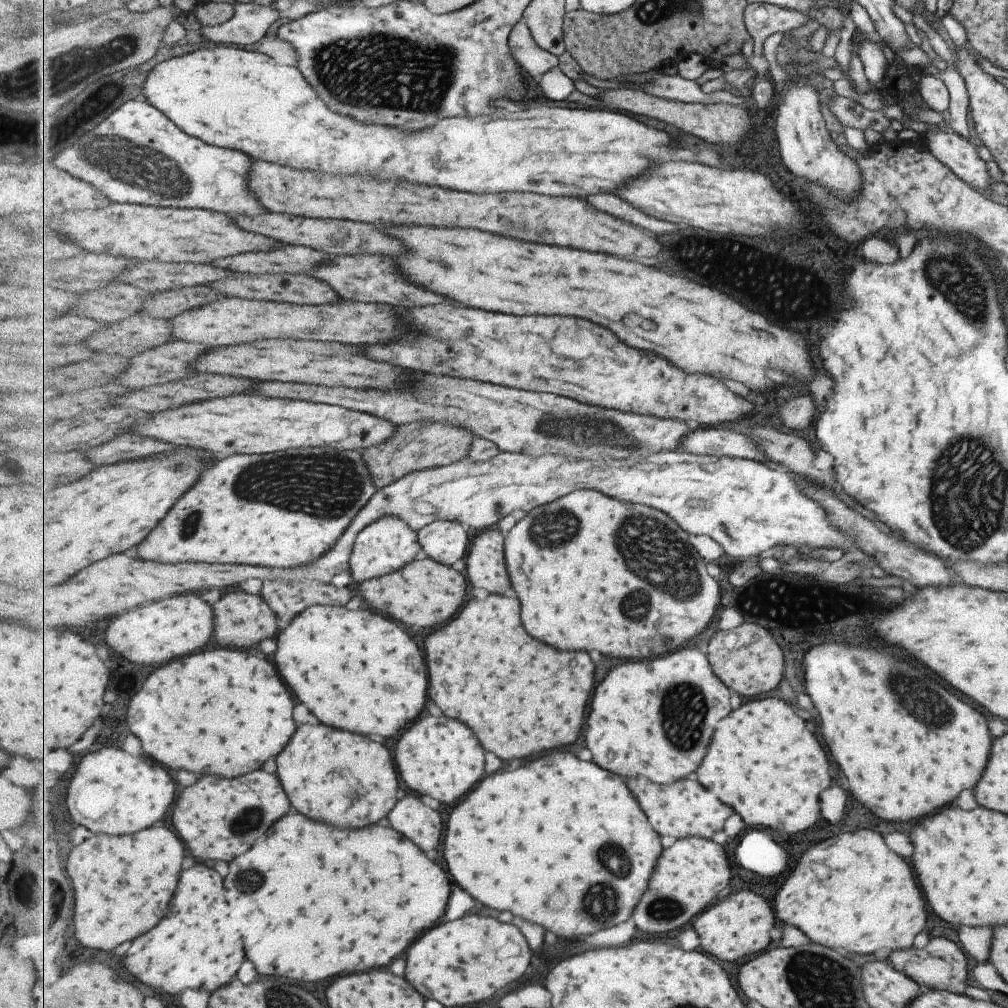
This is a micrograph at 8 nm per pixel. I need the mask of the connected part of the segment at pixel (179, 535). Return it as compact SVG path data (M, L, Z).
M320 446L269 454L236 454L205 468L197 484L181 496L155 530L138 544L136 557L163 564L219 562L273 568L307 566L337 544L377 491L369 465L359 451Z

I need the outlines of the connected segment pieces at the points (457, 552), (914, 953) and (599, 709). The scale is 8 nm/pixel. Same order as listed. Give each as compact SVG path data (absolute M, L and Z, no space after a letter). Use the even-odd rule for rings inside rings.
M437 520L418 532L422 556L435 558L437 562L452 567L467 554L469 534L458 522Z
M943 937L930 938L929 942L923 948L906 948L905 950L896 950L890 952L887 962L897 972L905 972L911 976L913 970L913 982L923 989L940 990L953 994L965 995L964 990L967 986L967 960L961 953L961 950L951 940Z
M681 648L663 658L627 660L611 668L593 697L585 741L593 752L593 760L603 768L623 776L649 776L654 782L671 784L689 776L699 768L707 746L715 734L715 726L731 712L731 690L713 672L711 662L701 648Z

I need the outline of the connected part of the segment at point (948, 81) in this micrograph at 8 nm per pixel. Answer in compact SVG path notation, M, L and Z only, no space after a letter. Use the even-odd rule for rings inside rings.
M951 63L948 64L945 70L939 72L935 78L943 82L949 95L949 119L946 121L947 126L951 128L952 133L967 140L969 136L969 128L967 126L967 107L969 107L969 98L963 78L959 76L958 72L953 70Z

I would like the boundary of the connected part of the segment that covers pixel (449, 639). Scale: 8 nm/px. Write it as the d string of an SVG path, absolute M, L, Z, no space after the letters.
M487 596L485 600L471 600L455 620L451 620L449 624L445 624L441 630L433 632L427 636L425 640L425 650L427 650L427 656L429 656L429 680L433 680L433 684L429 686L429 696L431 700L437 700L437 704L441 704L441 710L443 712L449 712L449 716L457 716L457 720L465 720L465 724L469 724L475 732L477 732L477 738L481 740L481 744L485 744L487 750L495 752L499 758L527 758L527 756L533 756L533 754L539 754L539 750L545 750L545 748L553 748L555 744L563 740L571 740L575 738L583 724L585 724L585 710L587 710L587 704L589 704L589 698L591 698L591 692L595 688L595 662L591 660L591 656L587 652L559 652L545 644L545 642L539 642L537 638L529 636L525 626L523 626L523 620L521 620L521 602L517 598L507 598L507 596Z

